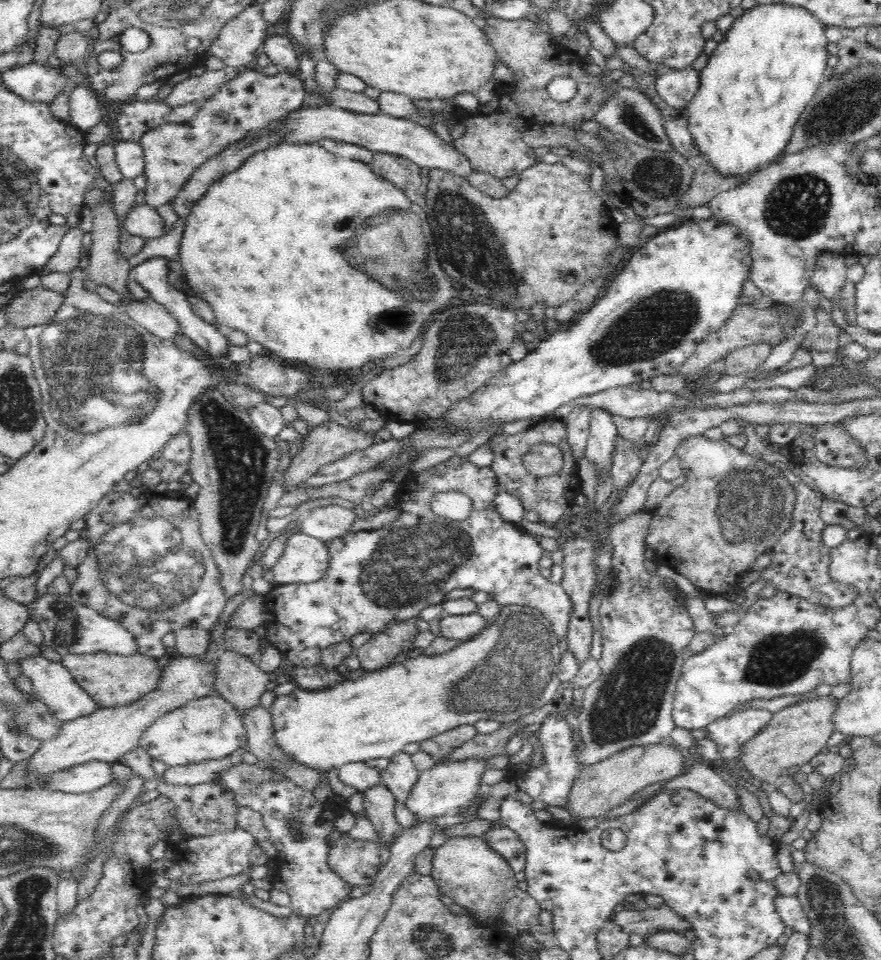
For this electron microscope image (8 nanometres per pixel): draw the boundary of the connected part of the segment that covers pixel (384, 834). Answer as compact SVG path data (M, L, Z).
M382 783L368 788L362 793L364 794L365 814L374 823L376 832L383 840L380 847L390 846L394 834L398 831L402 832L394 817L394 804L397 802L395 797Z

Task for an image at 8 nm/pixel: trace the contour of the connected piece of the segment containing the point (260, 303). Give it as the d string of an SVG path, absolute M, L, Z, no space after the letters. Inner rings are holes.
M280 143L280 144L276 144L276 145L270 145L270 146L268 146L268 148L264 148L264 150L258 150L258 152L255 152L255 153L254 153L254 154L251 154L251 155L250 155L250 156L249 156L249 157L248 157L248 158L247 158L247 159L246 159L246 160L245 160L245 161L244 161L244 162L243 162L243 163L242 163L242 166L240 166L240 168L237 168L237 169L236 169L236 170L235 170L235 171L232 171L232 172L229 172L229 173L228 173L228 174L225 174L225 175L224 175L224 176L222 176L222 178L221 178L221 179L220 179L220 180L216 180L216 182L214 182L214 184L212 184L212 186L210 186L210 188L208 188L208 190L207 190L207 192L206 192L206 194L204 194L204 196L202 196L202 198L200 198L200 200L197 200L197 201L196 201L196 204L194 204L194 206L192 206L192 210L191 210L191 211L190 211L190 214L188 214L188 216L187 216L187 217L186 217L186 220L185 220L185 224L186 224L186 228L184 228L184 230L183 230L183 233L182 233L182 238L181 238L181 241L180 241L180 247L179 247L179 262L180 262L180 265L181 265L181 266L182 266L182 269L183 269L183 271L184 271L184 279L185 279L185 280L186 280L186 283L187 283L187 286L188 286L188 287L189 287L189 293L191 293L191 294L193 294L193 295L194 295L194 294L196 294L196 296L198 296L198 298L202 298L202 300L206 300L206 302L210 302L210 306L212 306L212 308L214 308L214 312L216 312L216 320L215 320L215 326L218 326L218 322L220 322L220 324L228 324L228 326L230 326L230 328L234 328L234 329L235 329L235 330L236 330L236 331L241 331L241 332L242 332L242 333L243 333L243 334L244 334L244 335L245 335L245 336L246 336L246 337L247 337L247 338L248 338L248 339L249 339L249 341L254 341L254 342L260 342L260 344L261 344L261 346L262 346L262 347L263 347L263 348L264 348L264 350L270 350L270 354L276 354L276 357L277 357L277 358L280 358L280 359L283 359L283 360L284 360L284 361L285 361L285 360L292 360L292 362L296 362L296 364L306 364L306 366L310 366L310 368L314 368L314 370L316 370L316 368L330 368L330 370L348 370L348 368L364 368L364 366L366 366L366 364L370 364L370 362L376 362L376 358L378 358L378 360L382 360L382 358L386 358L386 356L392 356L392 354L396 354L396 352L398 352L398 350L402 350L402 348L410 348L410 344L412 344L412 342L414 342L414 340L416 340L416 338L418 338L418 334L423 334L423 328L424 328L424 327L426 327L426 326L428 326L428 322L429 322L429 321L430 321L430 320L431 320L431 315L432 315L432 314L433 314L433 313L436 313L436 312L437 312L437 311L438 311L438 310L440 310L440 308L444 308L444 307L445 307L445 306L448 306L448 304L450 304L450 302L454 302L454 300L456 300L456 302L460 302L460 301L459 301L459 296L456 296L456 292L460 292L460 288L456 288L456 282L454 282L454 281L453 281L453 280L450 280L450 278L446 278L446 274L444 274L444 269L443 269L443 268L442 268L442 267L441 267L441 264L440 264L440 263L439 263L439 261L438 261L438 260L437 260L437 256L436 256L436 252L434 252L434 250L435 250L435 249L434 249L434 244L432 244L432 233L431 233L431 230L430 230L430 228L429 228L429 227L428 227L428 223L427 223L427 221L426 221L426 220L425 220L425 219L424 219L424 216L422 216L422 213L423 213L423 211L422 211L422 210L421 210L421 208L420 208L420 205L419 205L419 204L418 204L418 205L416 205L416 204L414 204L414 203L412 203L412 201L411 201L411 200L408 200L408 197L407 197L407 196L406 196L406 195L405 195L405 194L404 194L404 191L401 191L401 190L400 190L400 189L399 189L399 188L398 188L398 187L396 187L396 185L395 185L395 184L392 184L392 183L390 183L390 182L388 182L388 181L387 181L387 180L386 180L386 179L384 179L384 178L383 178L383 177L379 177L379 176L378 176L378 175L376 175L376 173L375 173L375 172L374 172L374 171L373 171L373 170L372 170L372 169L371 169L371 168L370 168L370 165L368 165L368 164L366 164L366 163L363 163L363 162L360 162L360 161L357 161L357 160L352 160L352 159L347 159L347 158L344 158L344 157L340 157L340 156L338 156L338 155L336 155L336 154L334 154L334 153L332 153L332 152L328 152L328 151L327 151L327 150L326 150L326 149L325 149L325 148L324 148L324 147L322 147L322 146L320 146L320 145L319 145L319 144L318 144L318 143L308 143L308 144L286 144L286 143ZM386 208L395 208L395 210L396 210L396 211L397 211L397 212L396 212L396 213L395 213L395 214L394 214L394 216L393 216L393 215L391 215L391 216L381 216L381 215L379 215L379 214L384 214L384 210L386 210ZM364 220L366 220L366 226L362 226L362 230L360 230L360 242L354 242L354 240L352 240L352 238L356 238L356 230L358 230L358 228L360 228L360 224L362 224L362 222L364 222Z

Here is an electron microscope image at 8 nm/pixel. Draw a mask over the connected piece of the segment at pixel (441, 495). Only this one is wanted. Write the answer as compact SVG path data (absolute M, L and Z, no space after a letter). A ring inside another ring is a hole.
M459 490L438 492L431 500L431 509L436 515L454 521L465 521L473 509L472 499Z

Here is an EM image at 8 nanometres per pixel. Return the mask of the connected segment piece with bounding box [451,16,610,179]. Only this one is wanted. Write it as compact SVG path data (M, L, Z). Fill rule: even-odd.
M488 16L481 27L487 33L495 52L499 53L500 61L514 76L514 81L496 85L492 98L488 102L479 103L474 111L460 106L452 111L454 122L463 124L465 128L463 136L454 140L453 145L468 157L472 170L502 179L514 174L521 175L540 161L534 149L523 141L526 131L534 126L548 124L579 127L606 103L603 103L602 98L606 98L606 89L610 88L610 83L602 85L596 81L596 77L588 75L576 62L578 56L566 50L564 45L558 46L558 41L553 41L550 34L543 32L532 17L504 20ZM560 76L576 80L576 94L568 102L552 100L546 90L550 80Z

